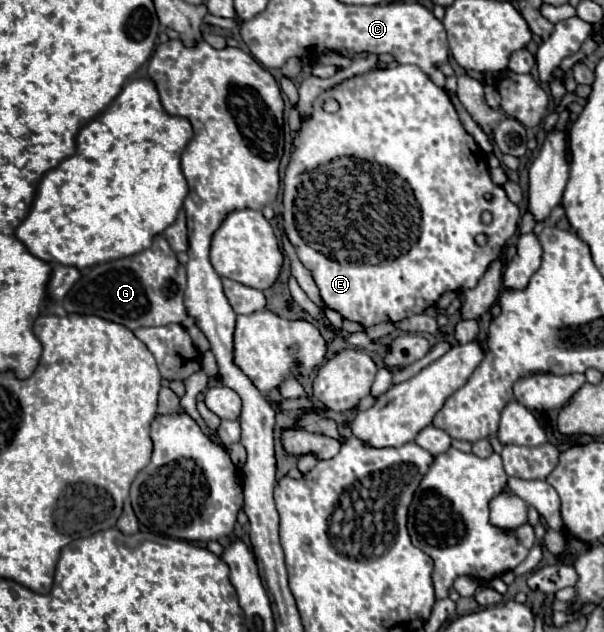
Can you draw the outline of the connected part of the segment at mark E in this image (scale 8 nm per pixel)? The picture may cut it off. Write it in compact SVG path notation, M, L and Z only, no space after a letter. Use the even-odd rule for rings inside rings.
M398 65L392 69L374 69L374 71L368 71L364 75L356 75L352 79L324 91L314 101L312 117L300 125L300 131L298 131L298 137L294 139L294 145L296 145L296 149L294 149L292 159L288 163L286 177L284 177L284 191L282 191L286 235L288 235L290 243L294 245L298 259L304 263L304 267L308 267L312 271L312 277L320 289L320 297L322 297L324 305L332 311L338 311L344 319L360 323L362 327L372 327L372 325L386 323L386 321L398 323L406 317L424 313L446 291L466 291L466 289L476 287L480 277L484 275L486 267L496 257L500 257L502 247L518 229L518 221L520 221L518 207L508 201L502 187L492 183L484 155L482 155L480 147L476 145L476 141L466 133L464 125L460 123L458 113L456 113L454 105L450 103L450 97L444 93L442 87L434 85L430 81L430 77L420 67ZM328 99L334 99L340 105L340 109L336 113L324 111L324 103ZM484 193L490 193L492 199L486 201ZM482 211L490 211L494 215L492 225L484 225L480 221ZM480 233L484 233L488 237L486 245L482 245L482 247L476 243L476 235L480 235Z

